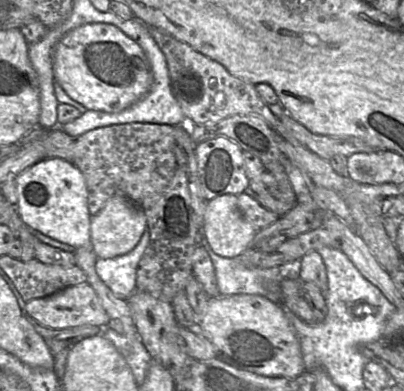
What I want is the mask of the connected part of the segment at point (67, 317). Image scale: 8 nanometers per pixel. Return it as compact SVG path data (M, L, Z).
M87 282L68 287L48 297L33 299L26 303L26 311L40 325L54 330L80 326L107 327L109 322L100 298Z

